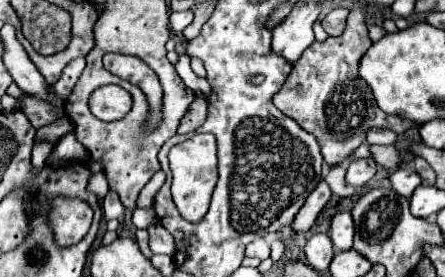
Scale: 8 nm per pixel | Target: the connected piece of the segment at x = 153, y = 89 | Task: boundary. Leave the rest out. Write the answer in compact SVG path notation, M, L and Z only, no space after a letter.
M104 55L104 67L116 77L130 81L144 91L150 107L146 127L154 129L156 123L160 121L160 107L164 95L158 75L144 61L140 61L140 57L132 57L132 55Z

